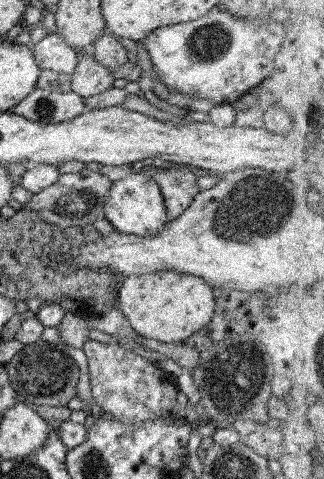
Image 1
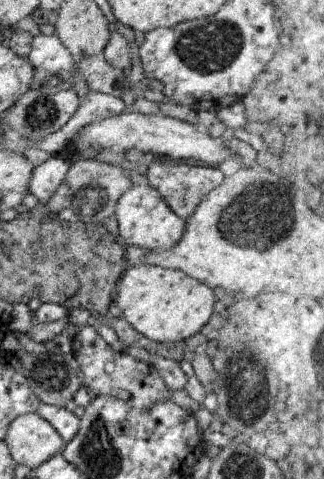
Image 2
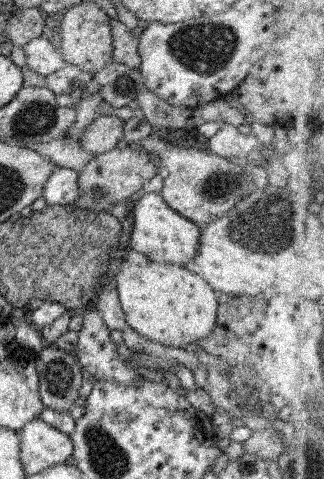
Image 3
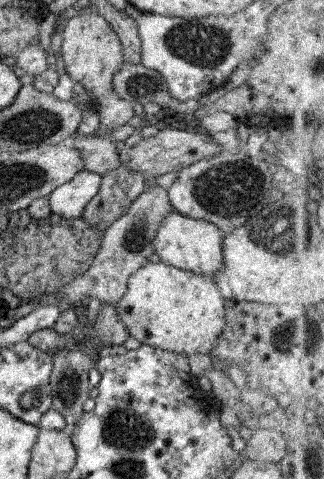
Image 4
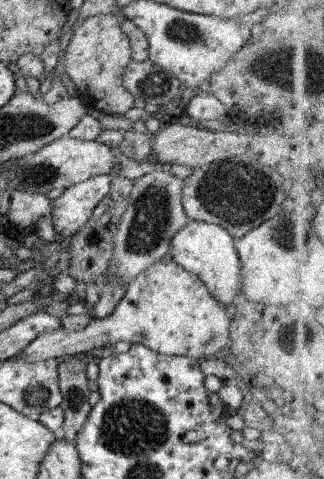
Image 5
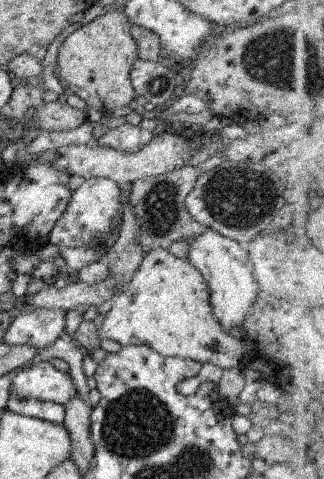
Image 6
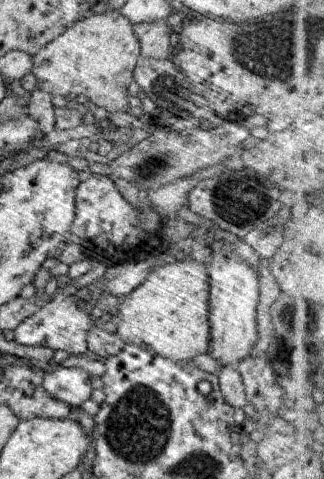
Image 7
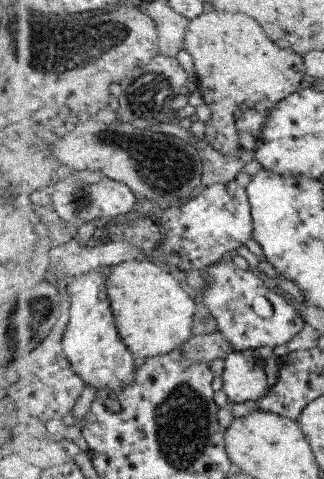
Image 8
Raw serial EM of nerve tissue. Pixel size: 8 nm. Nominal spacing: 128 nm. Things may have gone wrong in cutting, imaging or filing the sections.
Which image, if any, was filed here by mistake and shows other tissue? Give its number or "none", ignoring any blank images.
none

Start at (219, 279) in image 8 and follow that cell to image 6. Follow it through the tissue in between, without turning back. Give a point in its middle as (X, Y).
(39, 328)

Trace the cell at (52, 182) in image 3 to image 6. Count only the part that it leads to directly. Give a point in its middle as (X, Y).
(95, 210)

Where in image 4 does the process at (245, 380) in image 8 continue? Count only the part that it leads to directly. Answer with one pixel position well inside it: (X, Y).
(19, 378)

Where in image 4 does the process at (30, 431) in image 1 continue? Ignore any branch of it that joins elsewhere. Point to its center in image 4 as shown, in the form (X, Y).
(53, 457)

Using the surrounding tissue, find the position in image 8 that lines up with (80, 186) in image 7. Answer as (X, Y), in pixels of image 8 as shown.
(243, 186)

